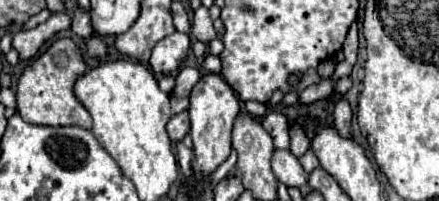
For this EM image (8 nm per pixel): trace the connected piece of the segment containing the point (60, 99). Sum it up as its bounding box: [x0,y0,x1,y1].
[17,38,91,128]

